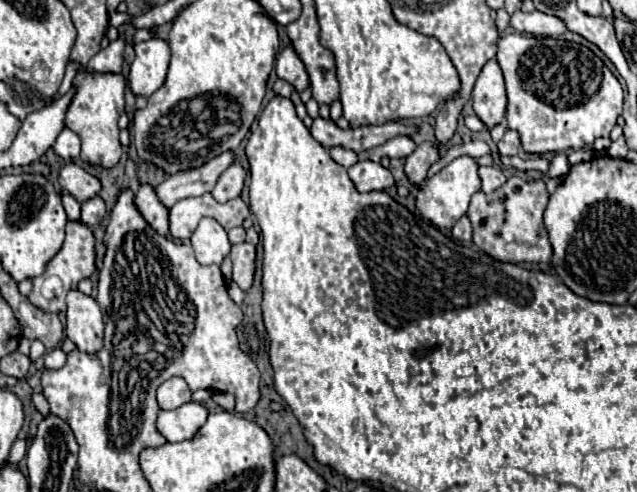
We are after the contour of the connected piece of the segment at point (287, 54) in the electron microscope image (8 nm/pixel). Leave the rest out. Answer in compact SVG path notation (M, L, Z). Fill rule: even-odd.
M291 45L287 49L283 49L281 55L277 57L275 71L277 71L277 77L287 81L287 83L291 83L297 93L301 93L309 85L305 65L301 63L301 59L297 59L297 53L293 51Z

